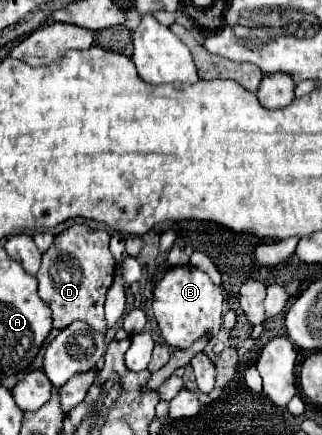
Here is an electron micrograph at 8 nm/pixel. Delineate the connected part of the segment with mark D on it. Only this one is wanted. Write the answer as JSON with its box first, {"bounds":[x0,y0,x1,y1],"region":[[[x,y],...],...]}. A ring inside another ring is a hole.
{"bounds":[37,224,115,332],"region":[[[73,224],[55,236],[53,246],[43,252],[43,262],[37,272],[39,296],[53,312],[53,328],[65,328],[75,320],[87,322],[97,332],[105,332],[103,304],[107,288],[113,284],[115,258],[109,252],[109,232],[93,230],[87,224]]]}

